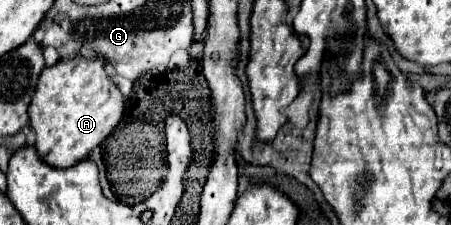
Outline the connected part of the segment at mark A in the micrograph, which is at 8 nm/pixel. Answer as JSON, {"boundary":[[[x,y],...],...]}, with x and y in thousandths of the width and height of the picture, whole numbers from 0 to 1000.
{"boundary":[[[164,253],[164,262],[137,262],[120,298],[102,298],[84,351],[80,404],[67,449],[67,564],[80,591],[75,662],[93,698],[98,724],[124,751],[151,751],[169,733],[173,716],[191,707],[195,680],[222,644],[248,573],[266,547],[275,511],[275,431],[262,404],[262,387],[248,369],[244,333],[235,324],[235,280],[226,262],[191,262],[191,253]]]}

